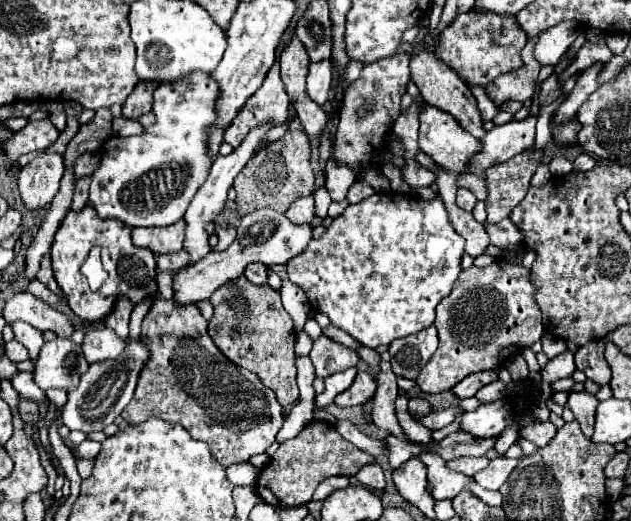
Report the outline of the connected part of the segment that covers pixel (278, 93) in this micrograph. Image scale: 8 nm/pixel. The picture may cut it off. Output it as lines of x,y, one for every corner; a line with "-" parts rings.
276,62
260,90
252,98
248,98
238,116
232,120
228,132
224,132
224,142
236,148
242,144
250,128
256,128
260,124
282,126
288,124
290,120
292,118
288,112
288,94
280,78
280,66

